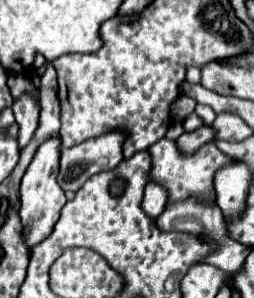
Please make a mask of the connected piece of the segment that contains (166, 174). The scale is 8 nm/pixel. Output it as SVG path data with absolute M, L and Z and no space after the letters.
M163 138L157 144L149 148L151 158L153 158L153 168L151 168L151 178L153 182L159 182L169 190L169 202L187 198L187 196L201 196L205 200L215 200L215 190L213 190L213 174L227 164L231 158L225 156L213 142L201 146L201 150L195 150L193 154L183 154L177 150L175 140Z

